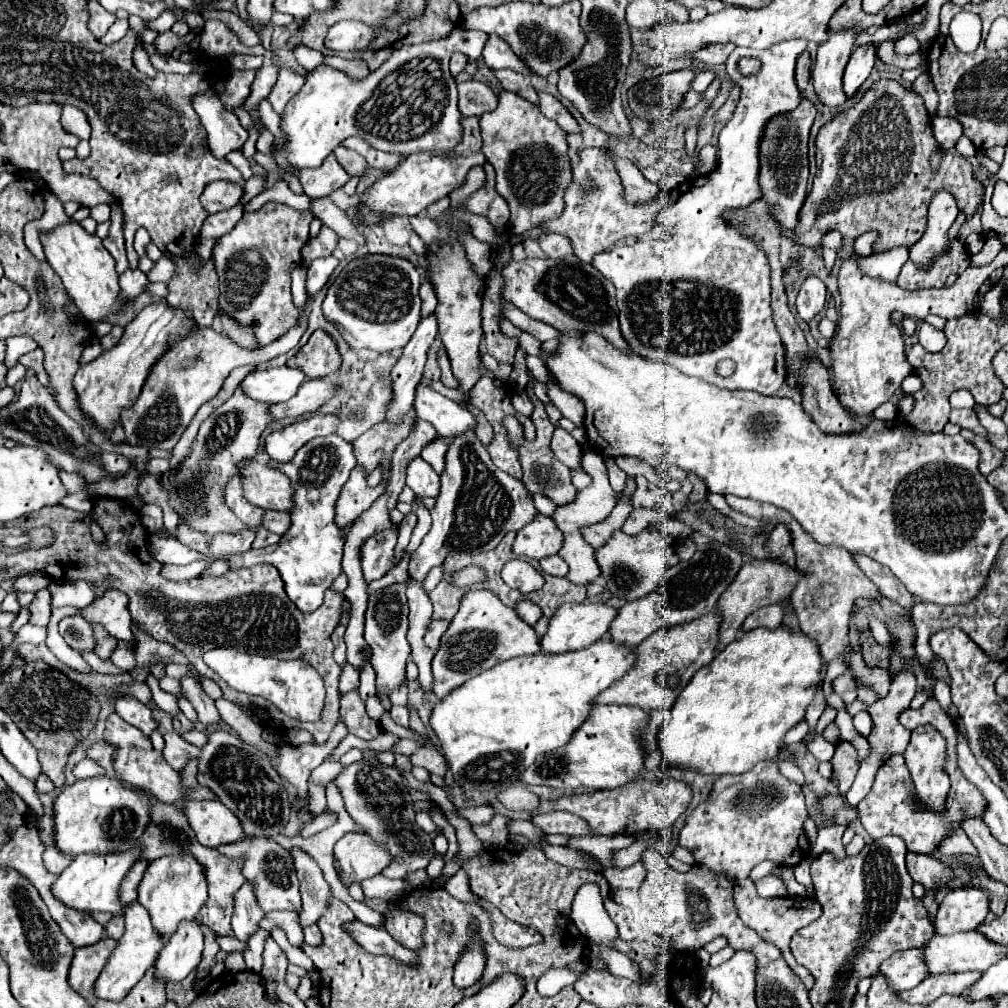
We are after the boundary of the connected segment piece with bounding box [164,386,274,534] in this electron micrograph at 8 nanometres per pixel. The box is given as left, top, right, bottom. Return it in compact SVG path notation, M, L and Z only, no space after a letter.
M238 386L234 394L202 422L198 440L184 464L172 476L164 478L172 508L196 530L216 534L238 532L242 528L242 522L226 508L222 488L230 476L238 474L236 462L242 458L254 458L258 452L262 432L274 422L274 418L266 412L266 406L270 408L270 404L250 400L250 396L242 392L242 386Z

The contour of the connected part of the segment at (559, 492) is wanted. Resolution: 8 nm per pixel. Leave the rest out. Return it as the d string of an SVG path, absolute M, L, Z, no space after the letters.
M528 372L528 386L526 386L526 394L528 398L532 400L534 404L534 412L532 412L532 422L536 426L536 438L532 442L524 442L522 440L522 426L516 418L506 418L506 430L508 434L512 436L512 440L516 442L518 446L518 452L520 452L520 464L522 464L522 470L524 470L524 478L522 482L526 484L526 488L536 494L536 492L542 492L546 494L554 504L568 504L576 498L576 488L572 486L570 482L570 472L568 472L568 466L564 466L556 456L554 452L550 450L550 438L552 438L552 432L554 432L554 426L542 406L542 402L536 398L534 394L534 378L532 378L532 372Z

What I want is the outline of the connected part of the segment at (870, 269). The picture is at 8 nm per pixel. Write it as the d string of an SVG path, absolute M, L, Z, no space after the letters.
M898 246L898 248L878 252L872 256L860 256L858 268L870 278L880 278L890 284L896 284L898 272L906 260L908 260L908 248Z

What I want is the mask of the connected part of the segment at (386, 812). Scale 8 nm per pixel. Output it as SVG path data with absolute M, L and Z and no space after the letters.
M360 760L338 774L336 784L346 802L346 812L378 846L386 848L392 862L382 870L386 878L406 878L410 872L426 868L434 856L432 836L424 832L414 820L414 800L406 788L402 774L396 768L384 766L378 760Z

